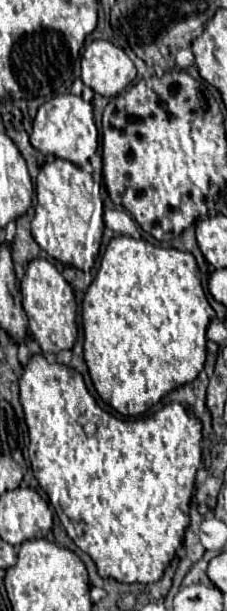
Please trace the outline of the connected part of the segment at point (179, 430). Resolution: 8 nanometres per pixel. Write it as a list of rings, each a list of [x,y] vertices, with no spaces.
[[[33,356],[29,360],[29,364],[25,366],[25,372],[19,380],[19,390],[21,390],[21,404],[25,410],[25,423],[29,428],[31,468],[39,486],[49,496],[49,502],[53,506],[55,514],[61,518],[63,526],[67,528],[67,534],[73,538],[73,542],[83,552],[87,552],[93,558],[101,578],[113,578],[113,580],[123,582],[123,584],[159,582],[163,578],[167,564],[175,558],[175,552],[179,550],[183,536],[185,536],[185,530],[189,528],[189,522],[191,522],[189,520],[189,504],[191,504],[191,496],[193,496],[193,488],[195,488],[195,474],[197,474],[197,468],[201,464],[201,448],[199,448],[201,424],[199,424],[199,420],[195,420],[179,402],[171,402],[169,406],[161,408],[159,412],[155,412],[153,416],[147,416],[143,420],[131,420],[131,422],[119,420],[119,418],[111,416],[109,412],[105,412],[97,406],[95,398],[87,392],[87,386],[85,386],[79,372],[75,372],[73,368],[67,368],[63,364],[57,364],[57,362],[51,364],[43,356]]]

